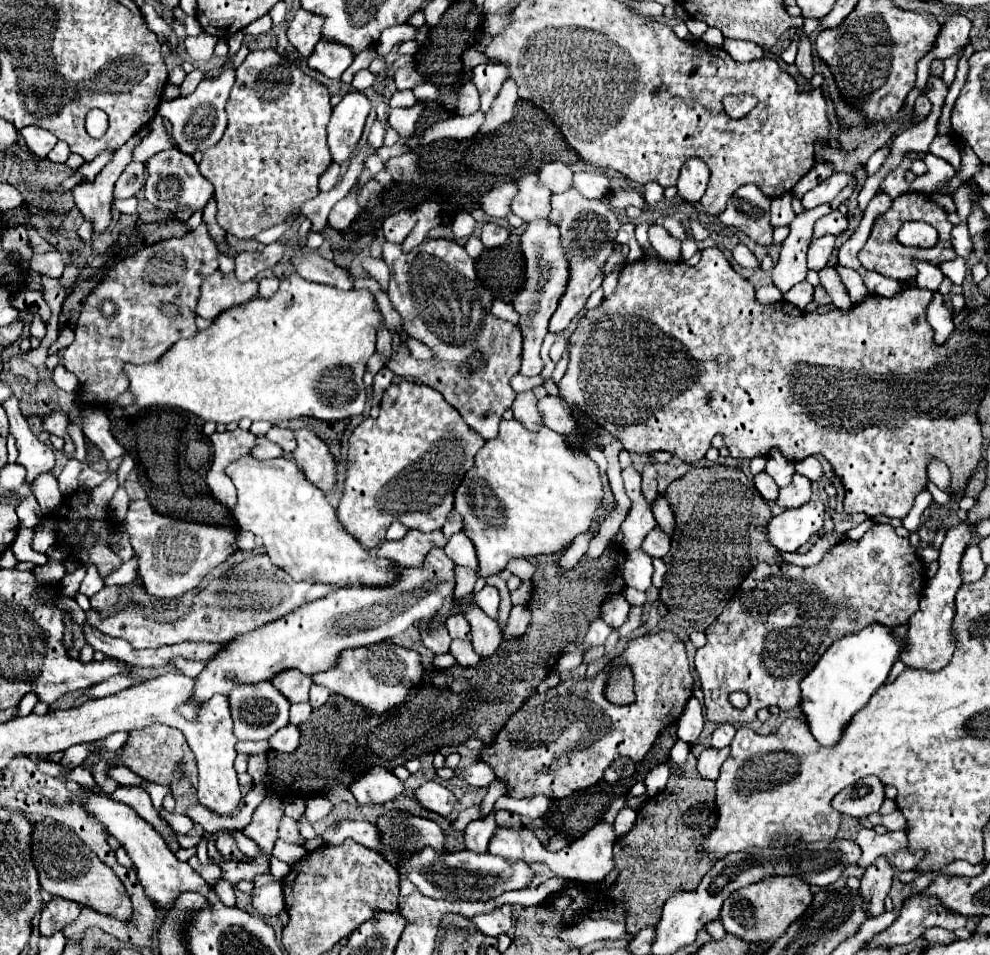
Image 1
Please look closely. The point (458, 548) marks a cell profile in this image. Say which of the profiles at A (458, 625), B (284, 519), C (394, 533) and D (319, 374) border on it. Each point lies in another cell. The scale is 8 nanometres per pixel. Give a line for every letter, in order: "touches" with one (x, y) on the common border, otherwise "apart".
A: apart
B: apart
C: apart
D: apart

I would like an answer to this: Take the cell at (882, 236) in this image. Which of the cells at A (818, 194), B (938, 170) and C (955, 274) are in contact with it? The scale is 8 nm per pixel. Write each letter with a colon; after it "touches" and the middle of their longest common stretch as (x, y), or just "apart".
A: apart
B: touches (919, 191)
C: touches (947, 260)

